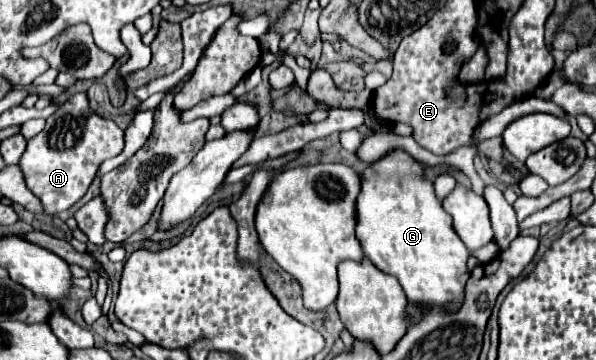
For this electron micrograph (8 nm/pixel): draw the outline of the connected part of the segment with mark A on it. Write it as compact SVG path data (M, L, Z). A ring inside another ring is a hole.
M74 93L48 119L44 131L28 141L20 169L28 189L42 201L44 213L54 215L70 209L88 191L102 161L124 149L124 131L106 117L92 111L86 93Z

